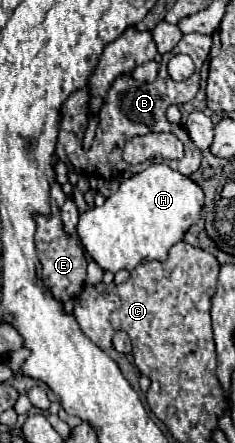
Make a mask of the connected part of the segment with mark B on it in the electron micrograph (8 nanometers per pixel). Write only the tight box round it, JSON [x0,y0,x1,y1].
[55,33,211,179]

